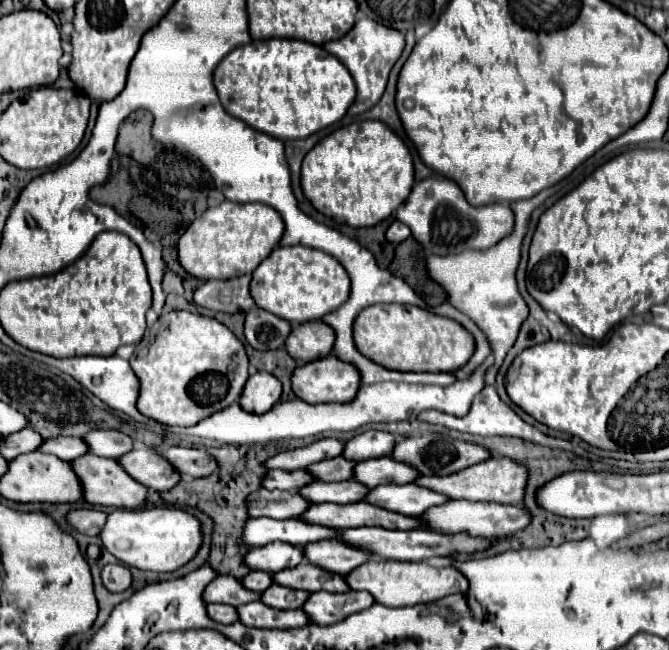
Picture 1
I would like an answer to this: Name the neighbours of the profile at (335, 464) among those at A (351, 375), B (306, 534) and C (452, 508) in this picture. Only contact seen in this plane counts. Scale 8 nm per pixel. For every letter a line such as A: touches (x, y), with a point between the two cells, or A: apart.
A: apart
B: apart
C: apart

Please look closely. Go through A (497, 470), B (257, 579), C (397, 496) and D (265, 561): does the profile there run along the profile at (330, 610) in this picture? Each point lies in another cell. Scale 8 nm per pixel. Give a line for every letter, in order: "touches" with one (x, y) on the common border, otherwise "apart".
A: apart
B: apart
C: apart
D: apart

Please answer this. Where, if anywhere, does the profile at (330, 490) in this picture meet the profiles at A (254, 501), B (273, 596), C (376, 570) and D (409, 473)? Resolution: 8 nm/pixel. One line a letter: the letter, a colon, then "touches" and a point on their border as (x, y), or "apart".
A: touches (305, 497)
B: apart
C: apart
D: touches (362, 483)

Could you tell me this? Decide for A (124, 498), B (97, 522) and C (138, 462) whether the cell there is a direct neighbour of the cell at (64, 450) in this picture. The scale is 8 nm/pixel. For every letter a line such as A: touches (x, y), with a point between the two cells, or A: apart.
A: touches (80, 456)
B: apart
C: apart

